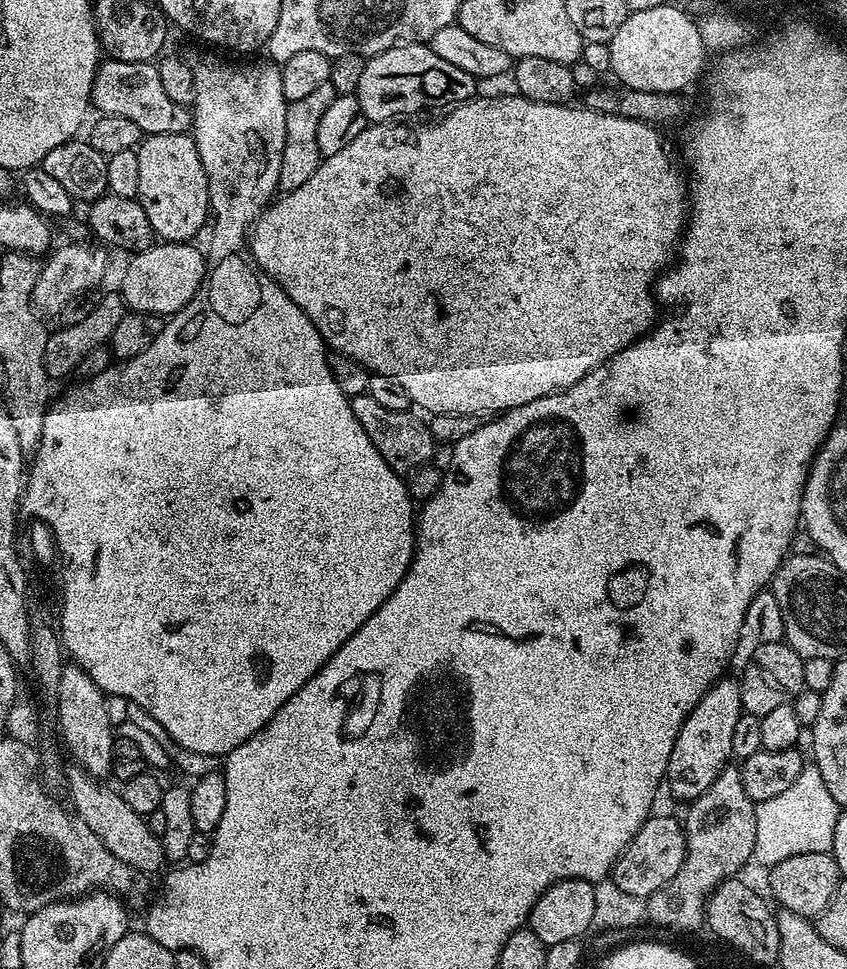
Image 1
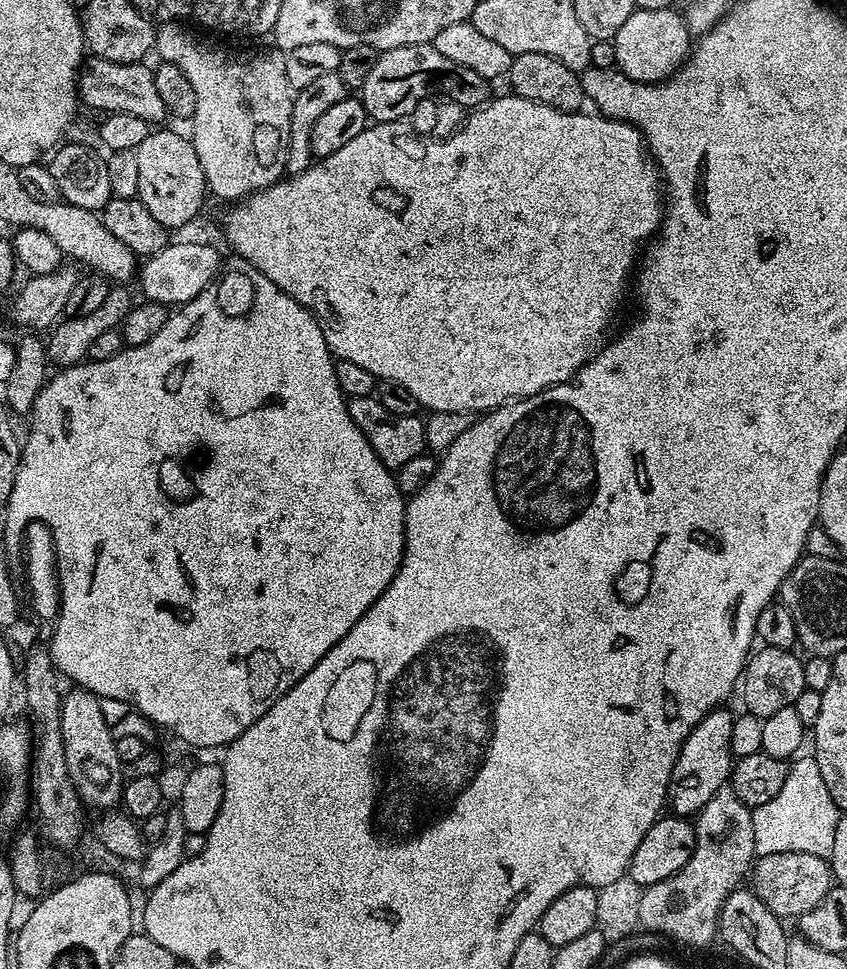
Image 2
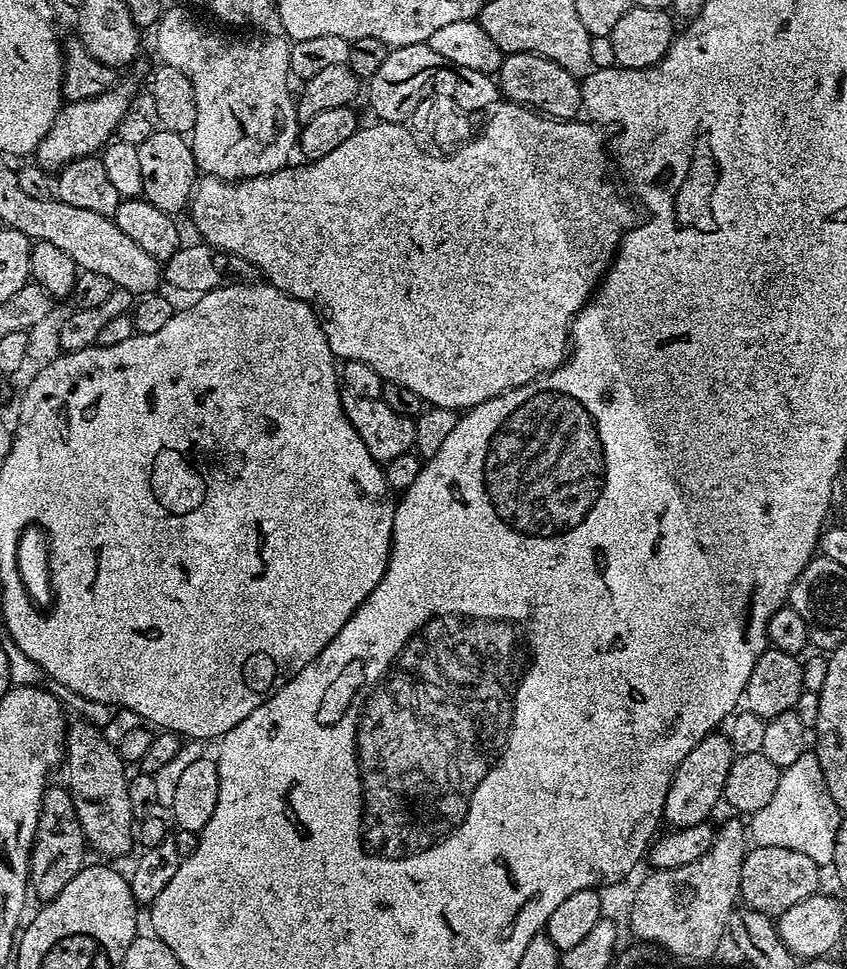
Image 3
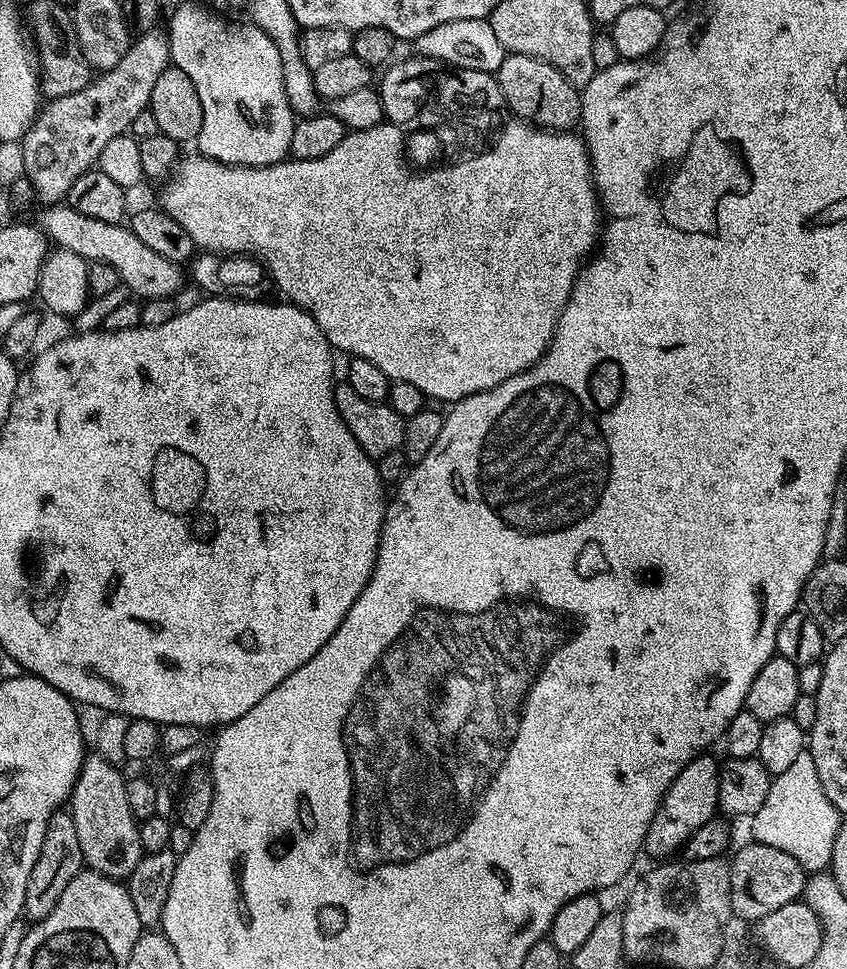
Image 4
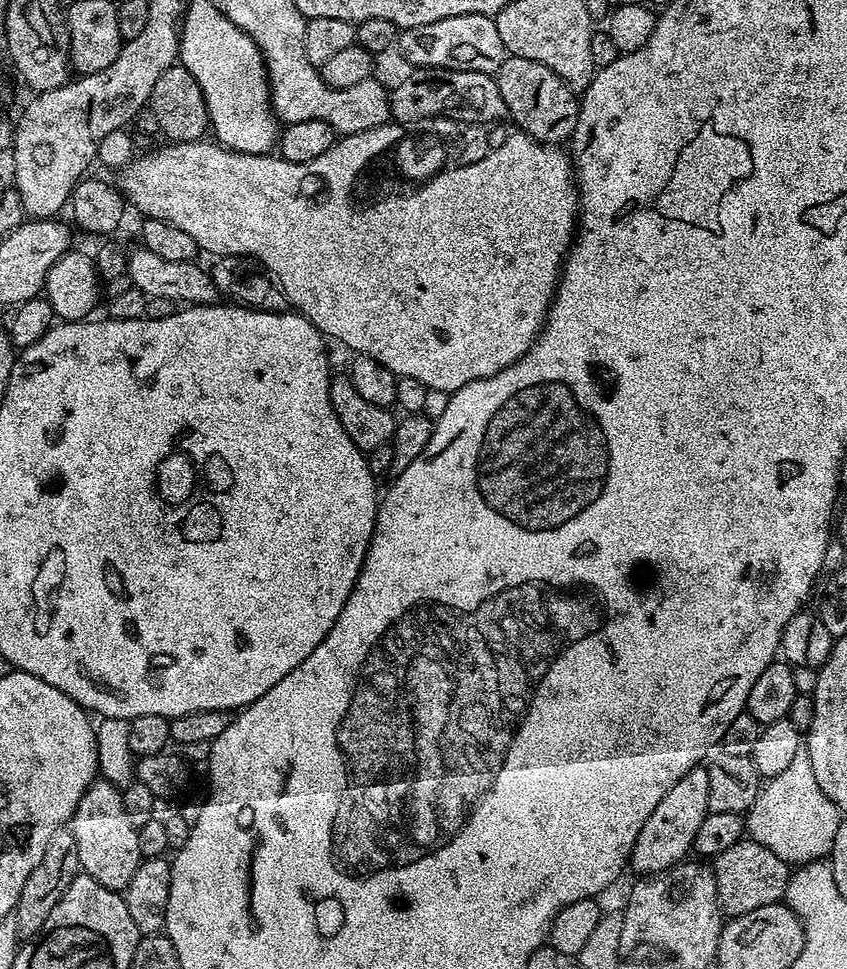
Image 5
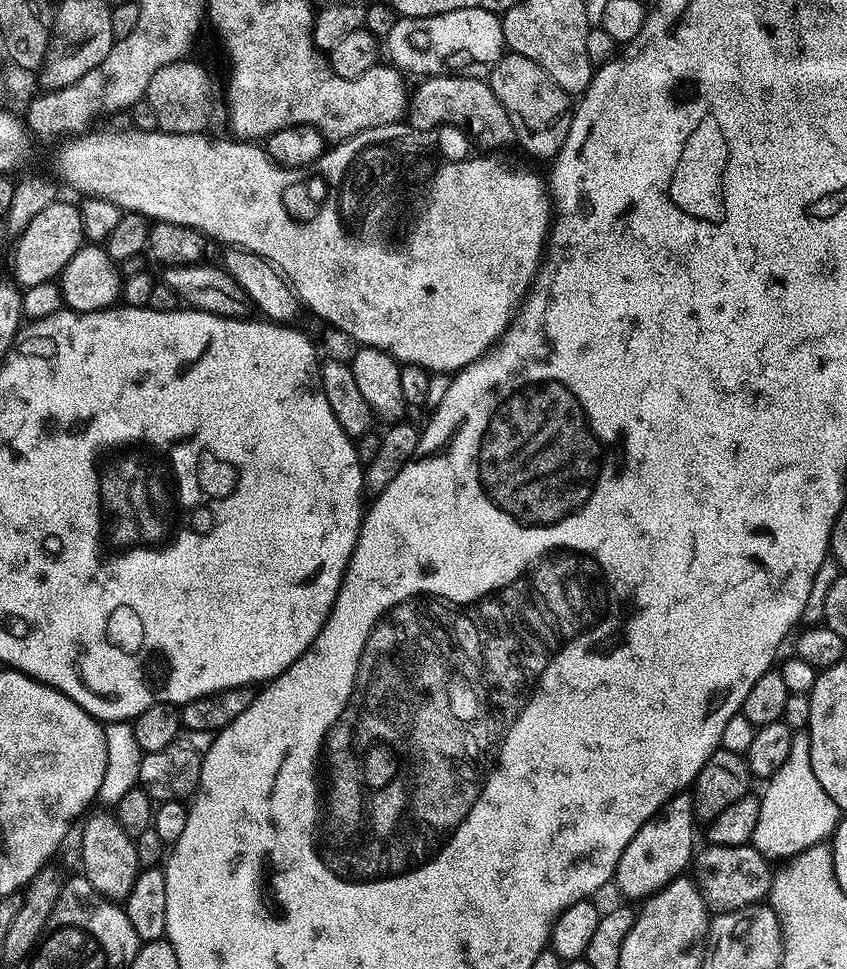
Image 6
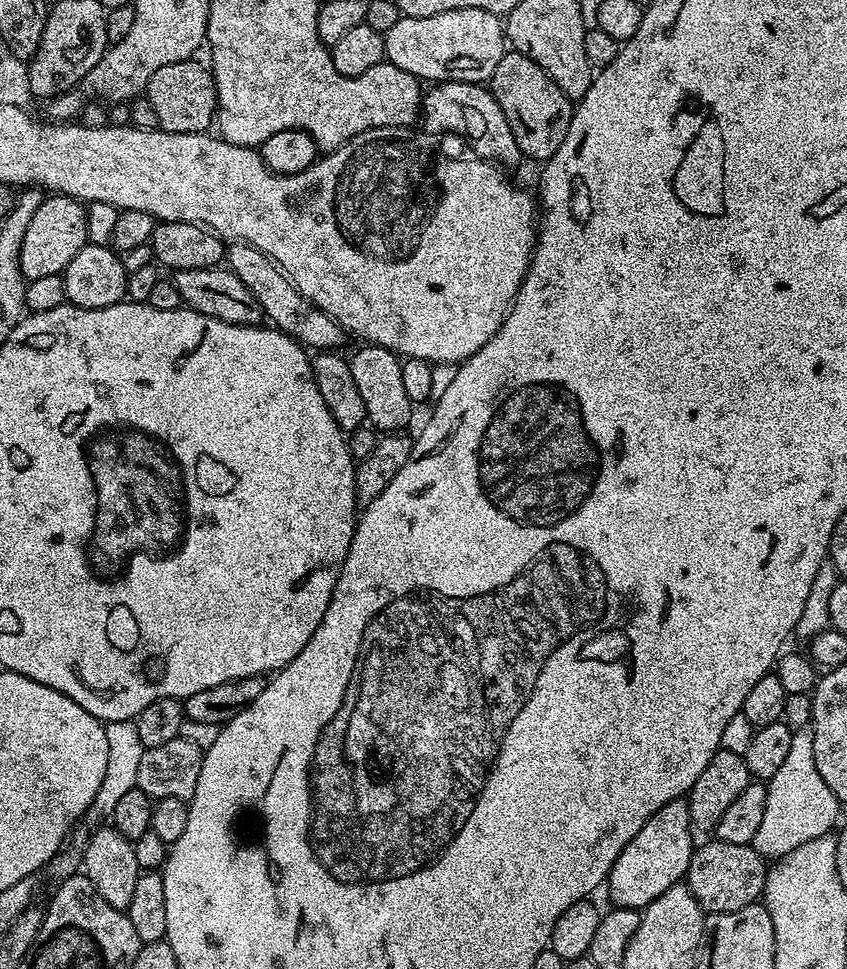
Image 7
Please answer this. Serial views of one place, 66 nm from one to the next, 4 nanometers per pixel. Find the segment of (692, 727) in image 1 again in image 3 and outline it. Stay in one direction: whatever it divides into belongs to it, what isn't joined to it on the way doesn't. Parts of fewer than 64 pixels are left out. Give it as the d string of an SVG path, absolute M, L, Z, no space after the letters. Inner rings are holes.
M713 734L702 738L686 758L674 770L674 778L666 794L663 823L669 829L698 826L709 819L708 815L719 805L724 798L726 774L730 774L734 755L727 735Z

